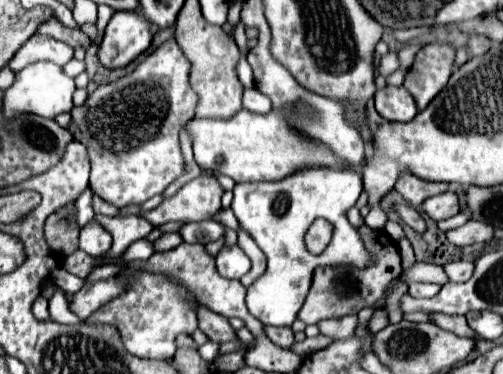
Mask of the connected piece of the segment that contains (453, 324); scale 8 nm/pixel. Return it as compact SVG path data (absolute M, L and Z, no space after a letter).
M432 314L434 324L438 324L444 330L450 330L458 336L466 336L466 338L476 338L476 332L466 324L464 316L444 316L444 314Z

